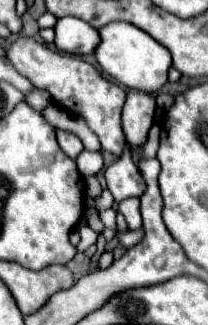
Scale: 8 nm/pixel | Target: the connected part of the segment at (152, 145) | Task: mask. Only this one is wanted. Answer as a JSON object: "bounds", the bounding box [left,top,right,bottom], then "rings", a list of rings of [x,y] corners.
{"bounds":[140,125,160,157],"rings":[[[154,125],[148,133],[148,141],[144,145],[144,149],[140,151],[142,155],[140,157],[156,157],[156,151],[158,151],[158,137],[160,137],[160,127]]]}

